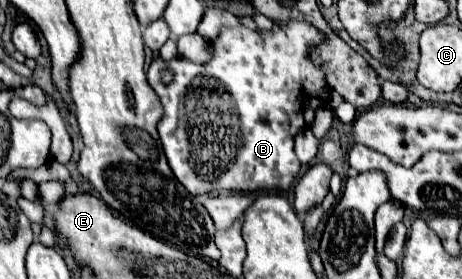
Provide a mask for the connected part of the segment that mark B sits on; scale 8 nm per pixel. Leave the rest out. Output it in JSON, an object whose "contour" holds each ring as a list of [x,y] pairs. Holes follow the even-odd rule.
{"contour":[[[290,19],[290,21],[274,21],[272,31],[252,31],[252,29],[244,27],[244,25],[238,25],[238,27],[222,27],[218,39],[214,39],[214,41],[208,43],[208,51],[210,51],[210,61],[208,63],[192,63],[190,59],[184,59],[184,57],[174,57],[170,61],[164,61],[162,57],[152,59],[150,69],[148,69],[148,83],[158,93],[160,101],[164,105],[164,117],[158,123],[160,141],[162,141],[164,153],[168,157],[168,163],[170,163],[176,179],[190,193],[202,195],[202,193],[220,191],[220,189],[226,189],[226,191],[242,191],[242,193],[270,193],[270,191],[288,191],[292,187],[292,183],[296,181],[296,177],[300,173],[300,167],[302,167],[300,161],[298,161],[298,157],[296,157],[296,153],[294,153],[294,137],[300,131],[308,129],[314,123],[316,109],[322,107],[322,105],[326,105],[330,101],[330,87],[328,87],[326,75],[312,61],[314,49],[318,49],[318,45],[324,43],[324,41],[326,41],[326,35],[318,27],[310,25],[308,21]],[[164,67],[174,73],[172,85],[162,85],[162,81],[160,81],[160,71]]]}

